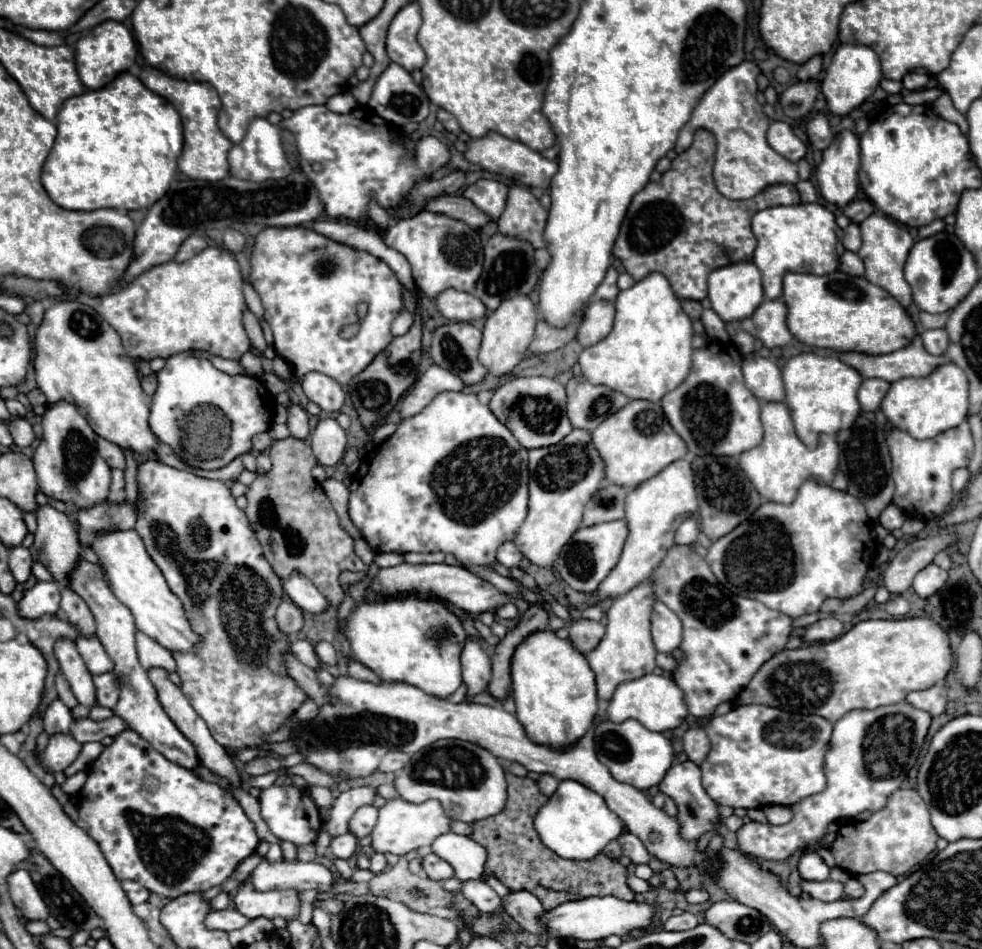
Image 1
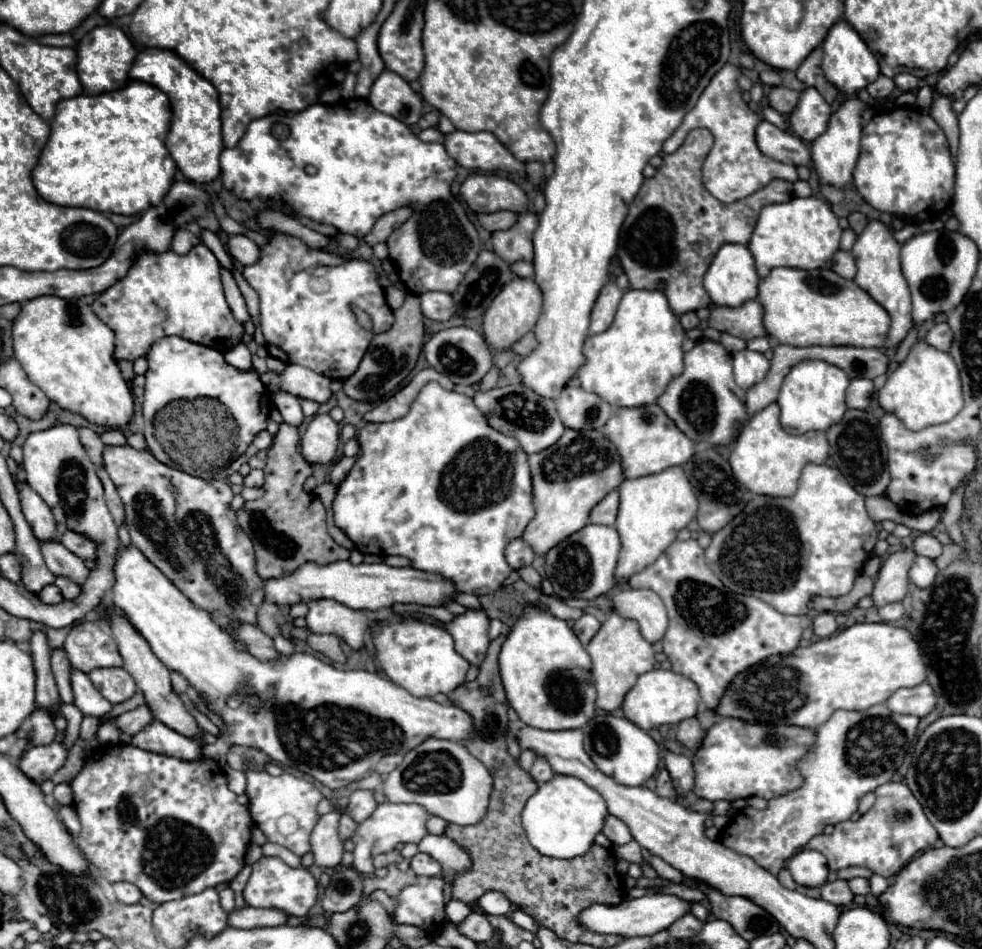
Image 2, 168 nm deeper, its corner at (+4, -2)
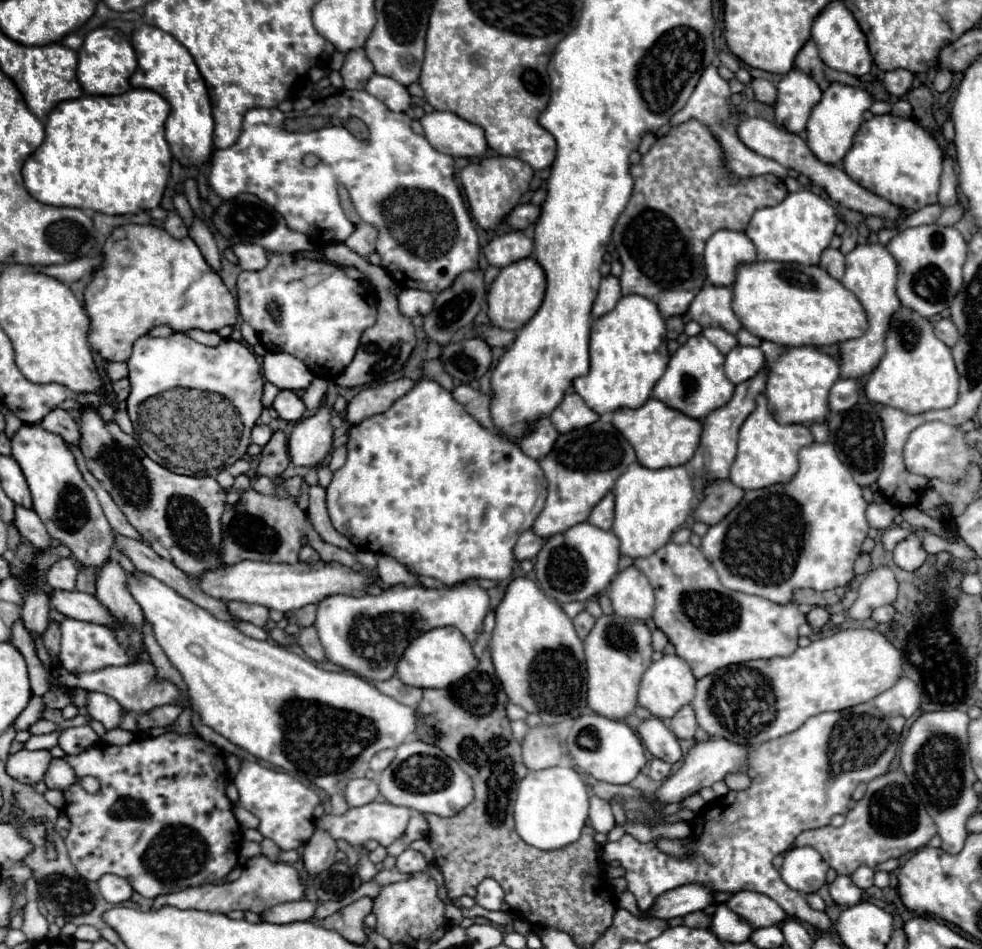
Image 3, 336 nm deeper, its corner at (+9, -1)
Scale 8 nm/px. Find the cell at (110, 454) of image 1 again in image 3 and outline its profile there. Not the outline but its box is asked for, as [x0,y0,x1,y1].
[39,408,79,444]

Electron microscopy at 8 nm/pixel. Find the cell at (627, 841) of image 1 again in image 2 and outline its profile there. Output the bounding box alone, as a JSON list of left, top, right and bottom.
[602,815,632,845]

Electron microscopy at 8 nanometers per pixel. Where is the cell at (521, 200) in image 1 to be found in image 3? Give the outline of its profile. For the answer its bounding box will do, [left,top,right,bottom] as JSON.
[483,232,533,268]

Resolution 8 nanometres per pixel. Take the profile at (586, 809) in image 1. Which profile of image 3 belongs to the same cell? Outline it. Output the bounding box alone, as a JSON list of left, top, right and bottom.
[515,766,589,850]

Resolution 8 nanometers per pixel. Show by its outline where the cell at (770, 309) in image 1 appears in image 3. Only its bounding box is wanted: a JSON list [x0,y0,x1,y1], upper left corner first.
[687,284,741,334]

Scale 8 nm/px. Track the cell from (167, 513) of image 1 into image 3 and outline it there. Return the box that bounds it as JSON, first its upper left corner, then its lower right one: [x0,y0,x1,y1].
[77,408,225,578]

